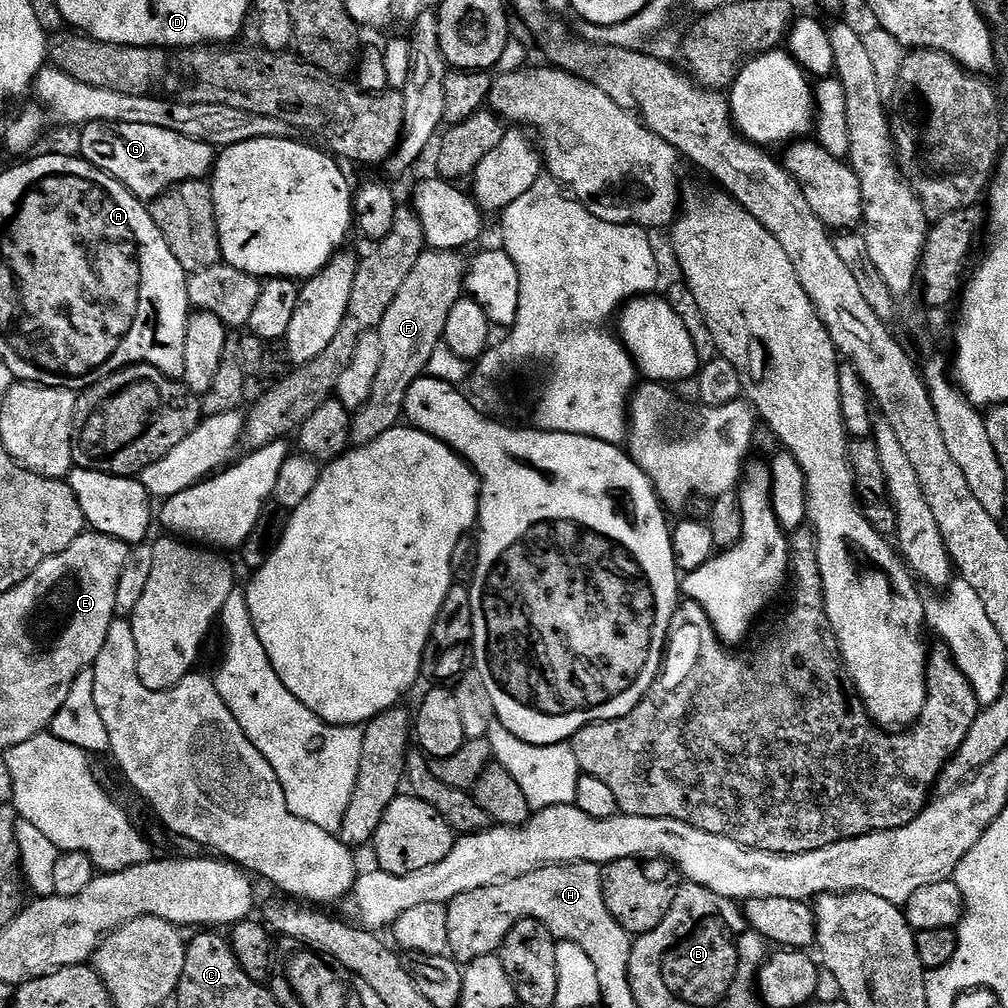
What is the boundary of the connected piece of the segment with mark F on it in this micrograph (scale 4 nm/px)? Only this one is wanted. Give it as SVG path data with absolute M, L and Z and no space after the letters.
M425 250L418 262L414 262L414 270L406 274L406 282L402 282L402 290L398 290L394 302L390 302L390 310L386 310L378 329L382 342L382 366L378 366L370 398L351 413L350 440L353 445L374 442L374 438L401 423L406 390L410 390L417 378L425 375L431 355L444 339L446 318L465 291L466 260L460 256L463 255L456 250Z

